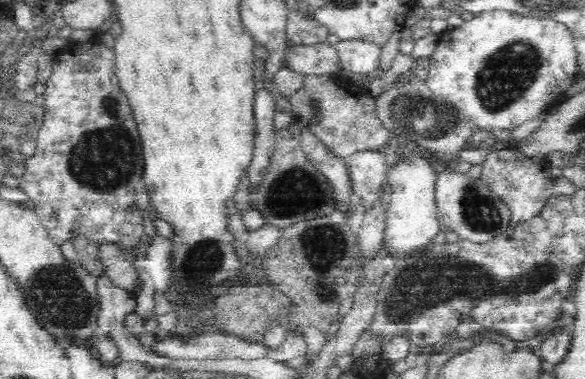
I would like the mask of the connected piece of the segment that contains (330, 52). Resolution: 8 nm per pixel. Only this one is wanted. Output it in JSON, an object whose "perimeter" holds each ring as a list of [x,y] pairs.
{"perimeter":[[[329,42],[318,43],[318,46],[298,47],[290,50],[287,47],[288,61],[292,71],[301,71],[307,77],[310,75],[338,74],[341,70],[341,60],[337,47]]]}

